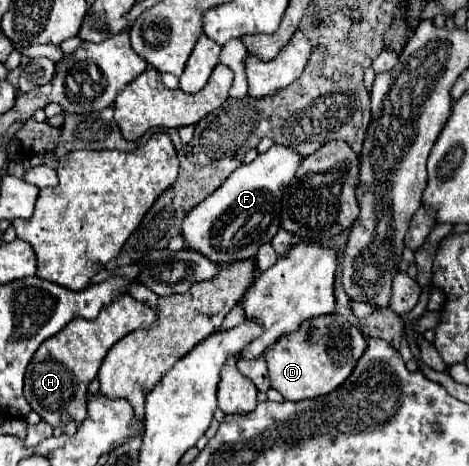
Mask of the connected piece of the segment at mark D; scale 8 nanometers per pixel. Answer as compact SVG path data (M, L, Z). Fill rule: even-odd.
M332 313L306 321L298 333L280 339L264 353L264 357L268 363L272 387L288 401L302 401L316 399L338 389L350 377L364 351L366 339L360 329L352 323L346 323L344 317Z

